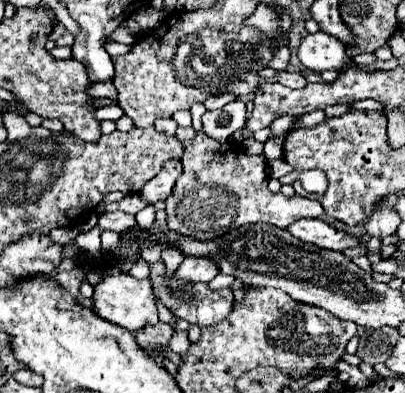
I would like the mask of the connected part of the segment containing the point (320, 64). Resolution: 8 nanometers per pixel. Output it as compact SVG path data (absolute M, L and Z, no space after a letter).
M324 32L308 34L306 38L302 38L298 48L298 60L304 68L314 72L340 70L352 62L352 58L346 56L344 42Z

